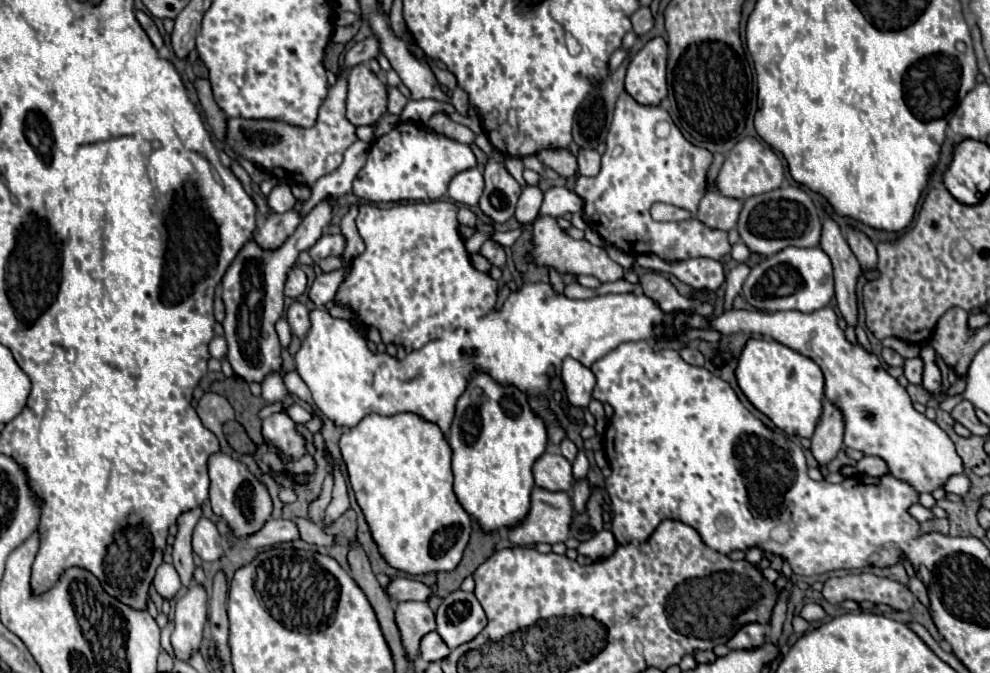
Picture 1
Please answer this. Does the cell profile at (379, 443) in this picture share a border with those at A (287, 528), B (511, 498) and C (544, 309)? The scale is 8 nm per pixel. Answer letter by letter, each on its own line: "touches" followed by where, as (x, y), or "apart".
A: apart
B: touches (452, 481)
C: touches (396, 414)

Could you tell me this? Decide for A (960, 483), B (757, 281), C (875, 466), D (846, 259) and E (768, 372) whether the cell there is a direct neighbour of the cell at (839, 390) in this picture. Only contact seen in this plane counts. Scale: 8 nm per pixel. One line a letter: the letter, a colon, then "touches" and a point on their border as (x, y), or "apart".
A: touches (951, 477)
B: touches (789, 310)
C: touches (881, 458)
D: touches (847, 339)
E: touches (805, 356)

